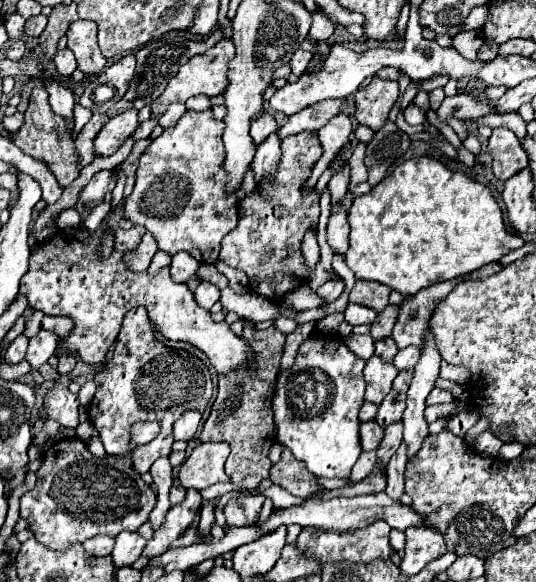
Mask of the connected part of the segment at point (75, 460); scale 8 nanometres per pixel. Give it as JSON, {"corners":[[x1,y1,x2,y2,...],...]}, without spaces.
{"corners":[[72,437,72,439,60,439,56,441,42,459,42,467,38,469,38,481,36,487,22,495,20,499,20,515,28,519,32,525,32,531,36,533,36,539,58,551,66,551,66,547,74,543,84,543,84,539,92,539,96,535,108,535,116,537,120,531,138,531,140,525,148,521,150,511,156,505,156,493,150,485,146,485,138,473,134,473,130,457,116,457,106,455,104,459,94,457,86,443]]}

